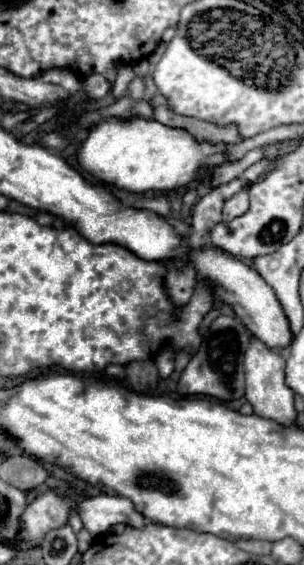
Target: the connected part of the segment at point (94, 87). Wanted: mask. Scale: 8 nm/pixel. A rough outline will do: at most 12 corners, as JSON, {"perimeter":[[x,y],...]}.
{"perimeter":[[102,74],[86,76],[82,86],[88,98],[100,100],[112,88]]}

